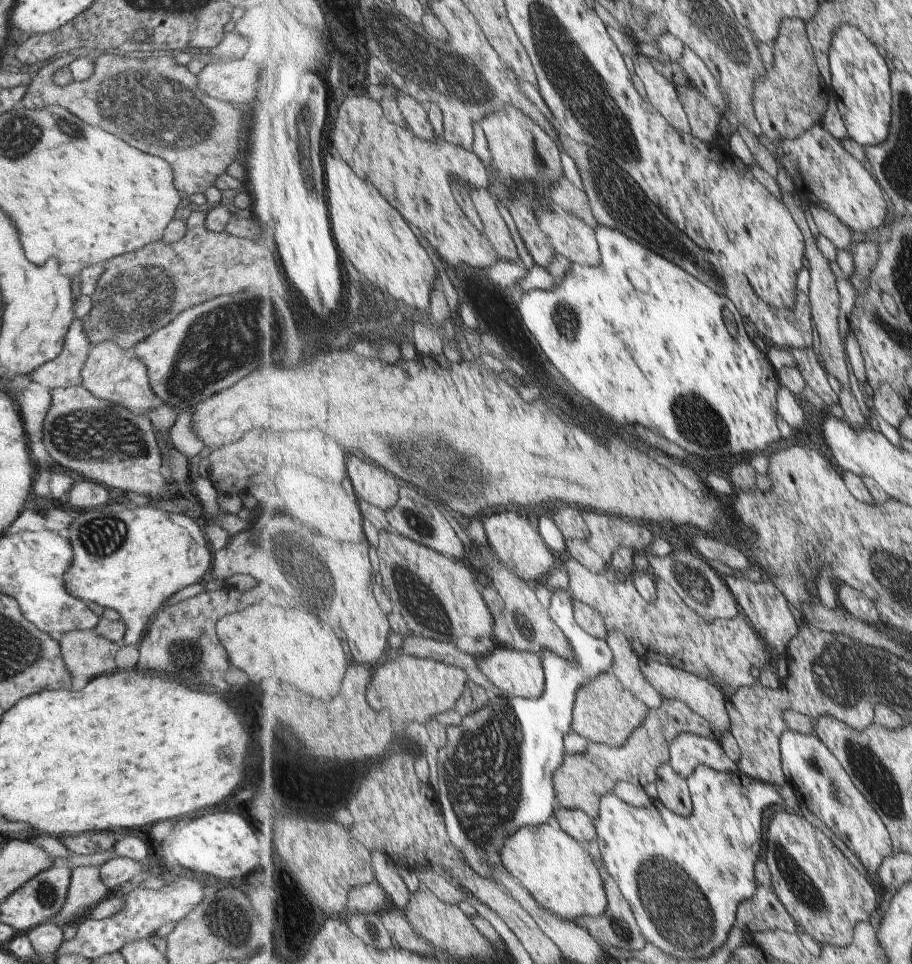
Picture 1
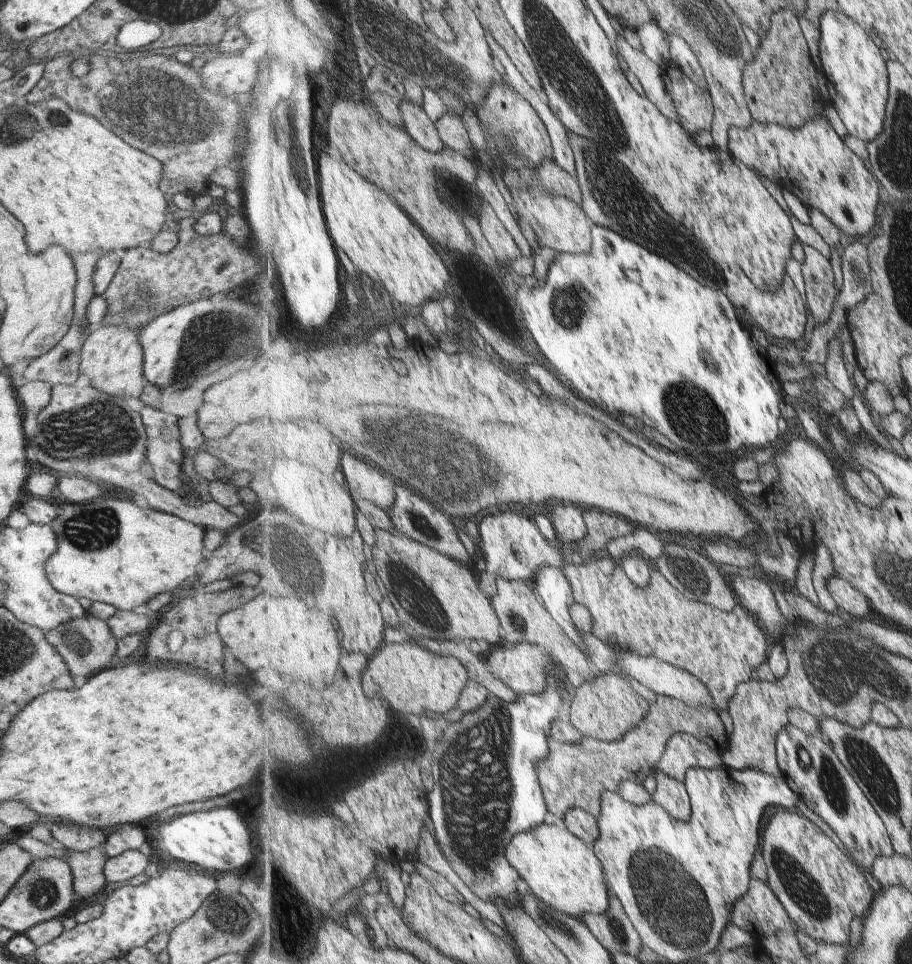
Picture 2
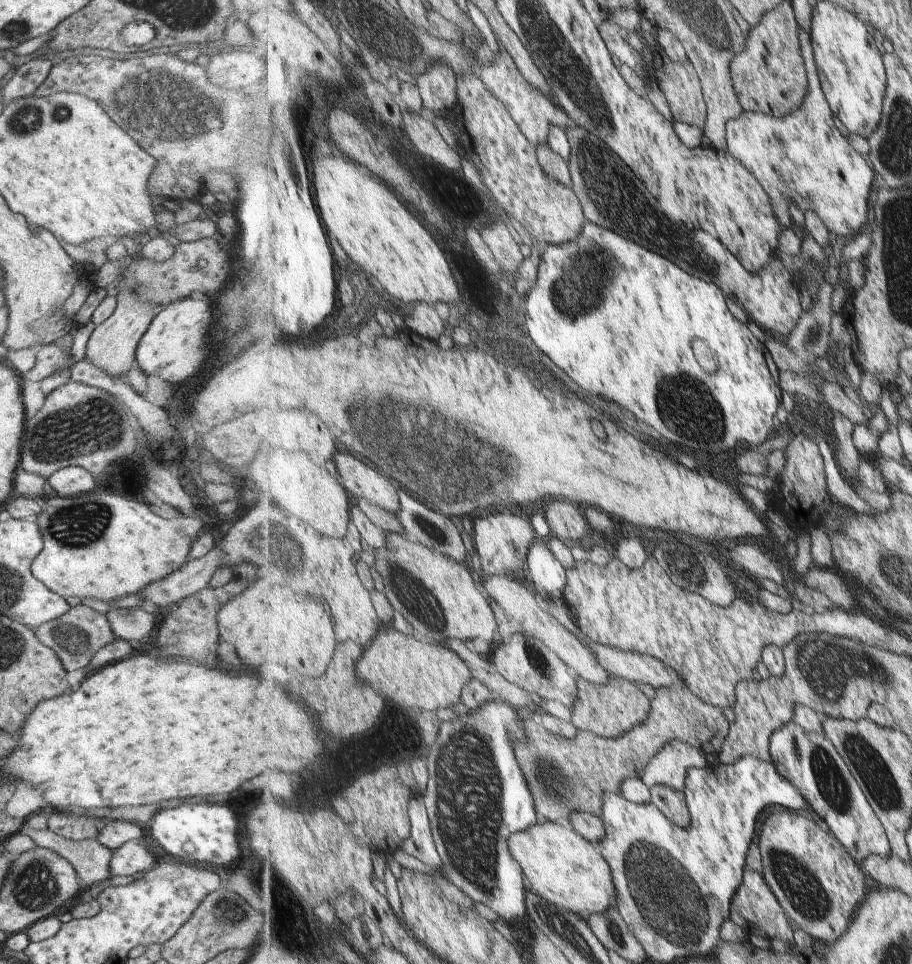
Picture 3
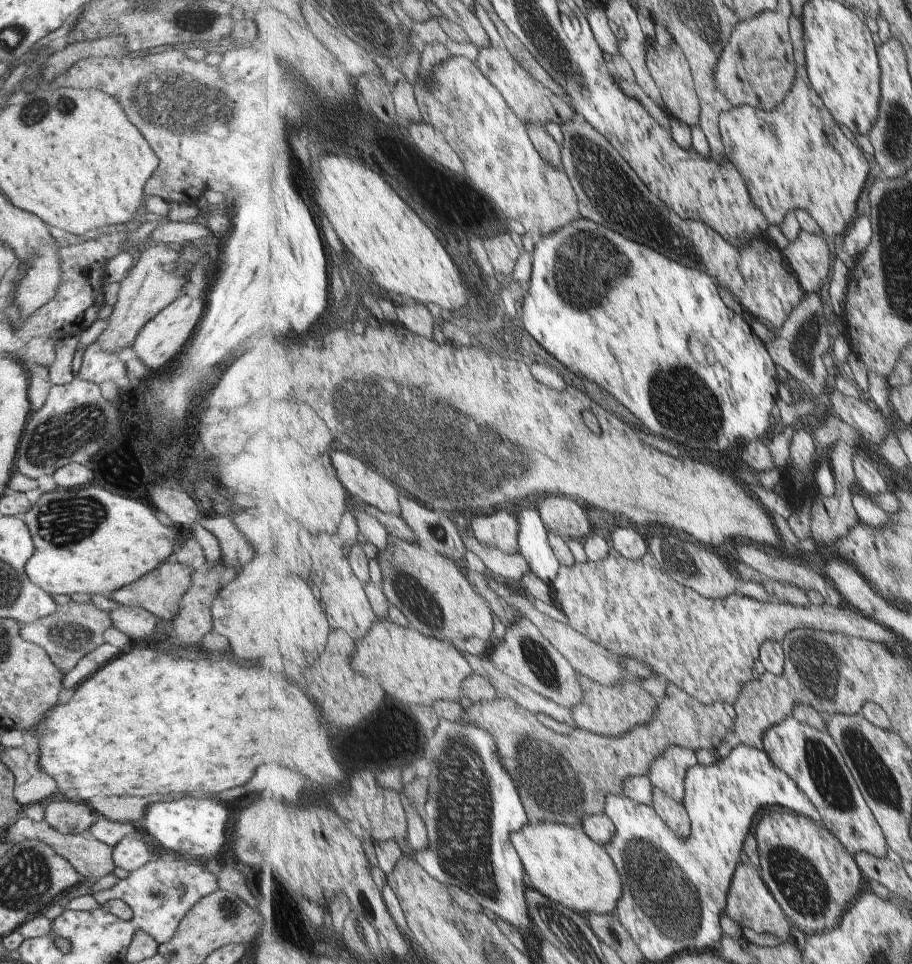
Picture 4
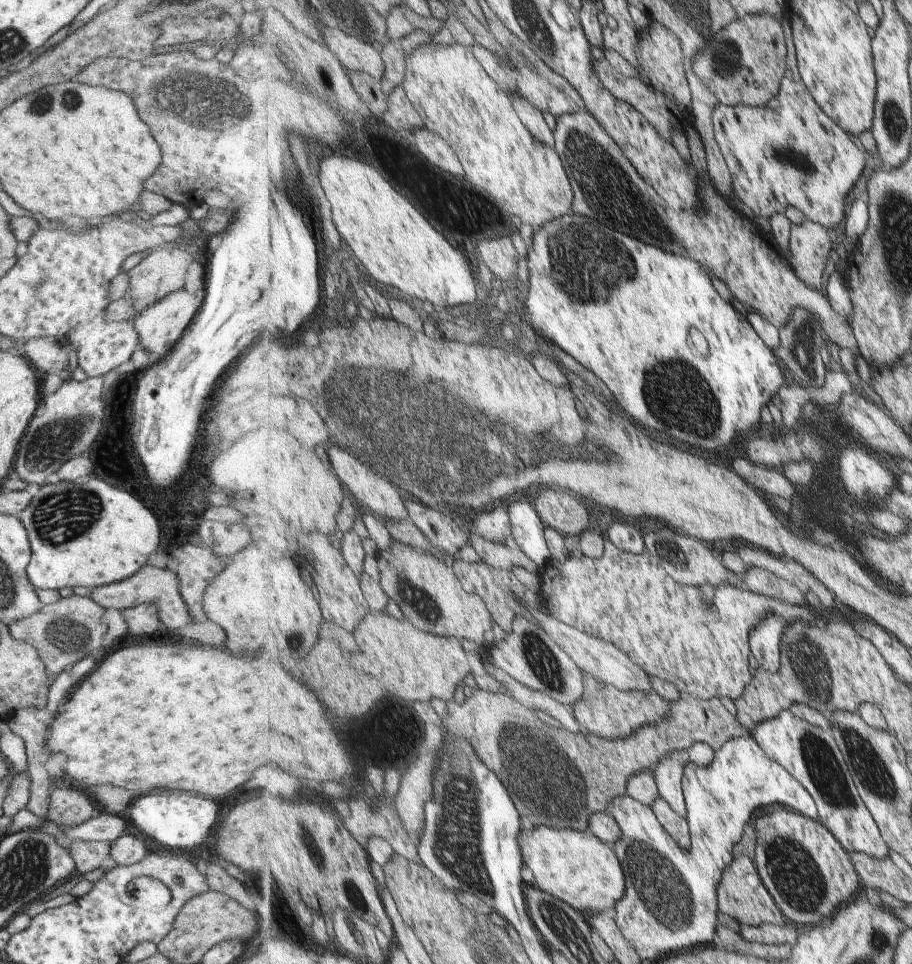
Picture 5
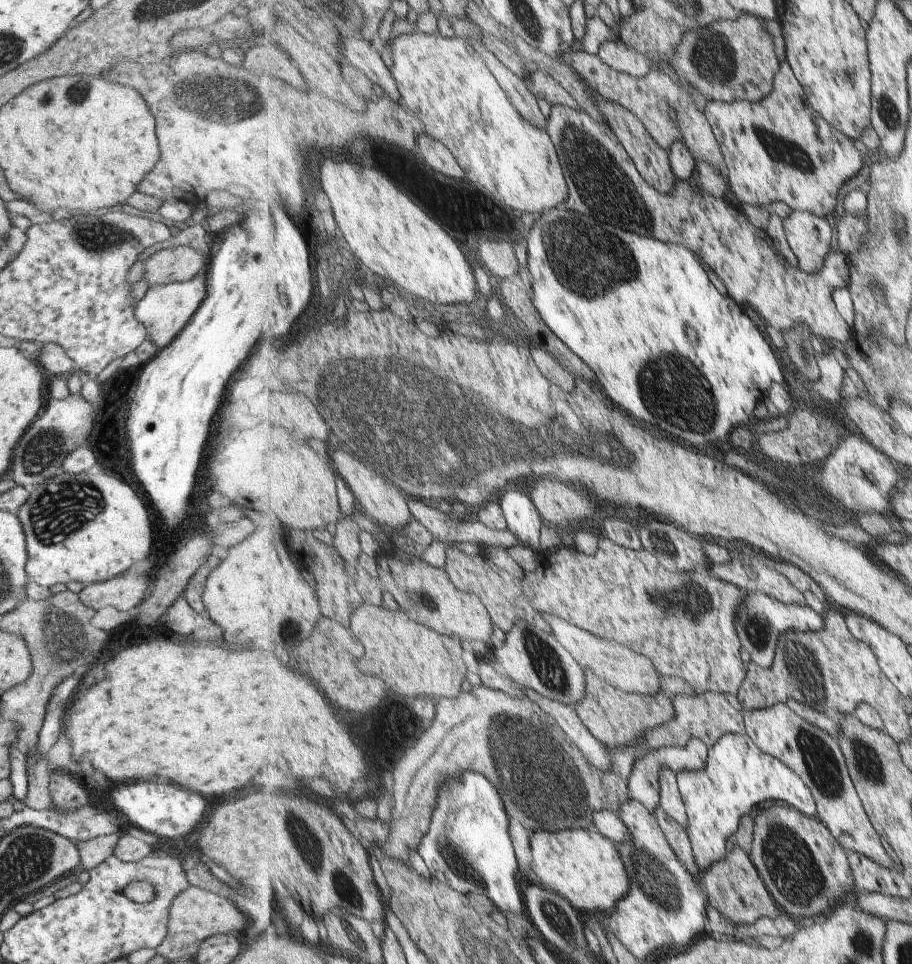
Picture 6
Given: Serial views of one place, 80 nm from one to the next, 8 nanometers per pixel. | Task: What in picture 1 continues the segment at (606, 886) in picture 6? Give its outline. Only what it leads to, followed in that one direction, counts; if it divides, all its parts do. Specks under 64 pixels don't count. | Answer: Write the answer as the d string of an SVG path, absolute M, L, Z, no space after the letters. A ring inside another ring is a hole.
M548 823L524 826L506 838L501 849L504 868L517 878L533 898L549 912L568 921L583 917L598 917L608 906L605 882L591 855L578 839L567 834L561 826L553 828Z

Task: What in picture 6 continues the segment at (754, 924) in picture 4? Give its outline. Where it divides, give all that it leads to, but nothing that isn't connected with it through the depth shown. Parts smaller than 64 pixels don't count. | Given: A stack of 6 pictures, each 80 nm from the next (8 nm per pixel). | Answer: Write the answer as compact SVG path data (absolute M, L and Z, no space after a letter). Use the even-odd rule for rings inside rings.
M735 847L727 858L715 863L701 878L710 896L711 906L717 908L729 921L749 924L763 916L775 918L783 912L763 882L750 854L740 847Z

